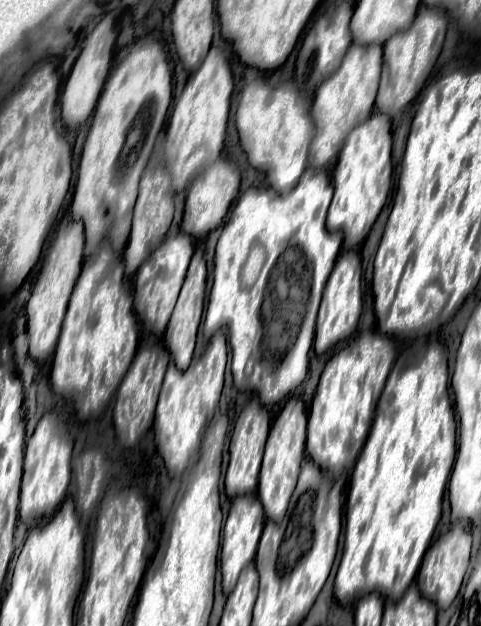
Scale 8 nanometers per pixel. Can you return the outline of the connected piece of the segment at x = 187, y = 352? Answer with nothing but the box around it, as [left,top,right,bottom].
[163,244,207,370]

